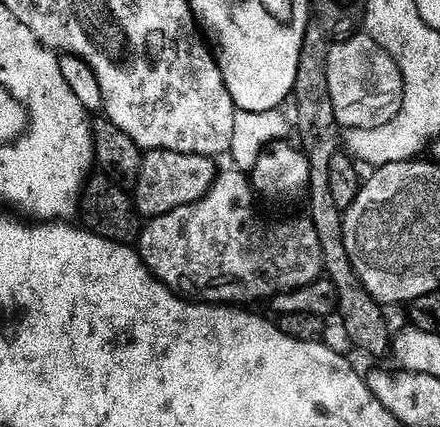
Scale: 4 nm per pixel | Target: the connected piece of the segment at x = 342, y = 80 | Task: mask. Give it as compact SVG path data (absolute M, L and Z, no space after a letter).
M355 33L348 39L335 42L331 46L328 53L328 89L332 93L332 109L336 109L336 117L338 118L339 128L349 129L351 131L367 131L368 129L380 129L384 125L391 123L398 114L402 111L402 102L404 101L404 81L402 80L402 74L400 69L396 65L396 61L385 51L380 45L376 45L376 41L371 39L369 35L365 33Z

